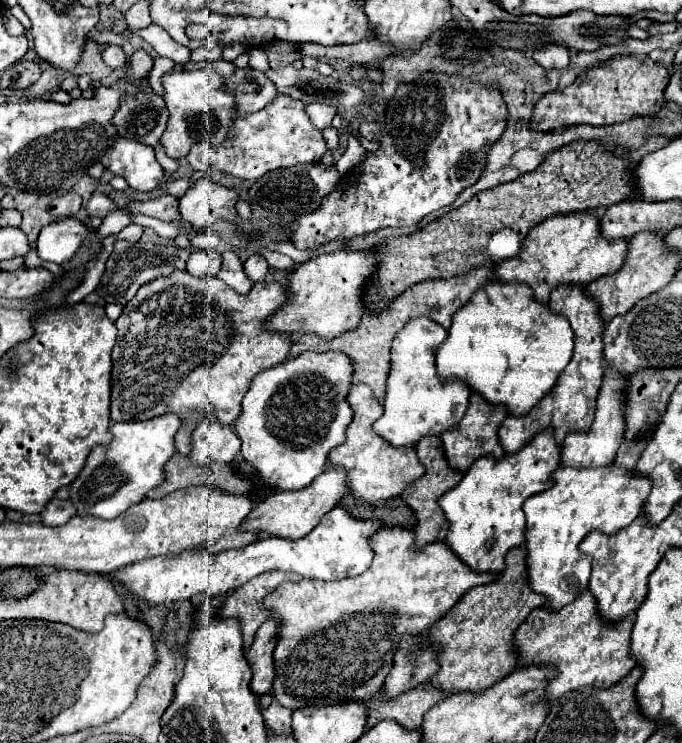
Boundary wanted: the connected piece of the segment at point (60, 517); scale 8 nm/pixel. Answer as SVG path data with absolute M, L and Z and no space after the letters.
M57 497L51 499L49 505L45 507L45 511L41 513L43 525L49 525L49 527L63 525L75 515L77 515L77 509L73 509L73 503L69 503L69 499L63 501L63 499L57 499Z

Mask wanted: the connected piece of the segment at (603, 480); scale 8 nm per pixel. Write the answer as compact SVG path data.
M615 461L605 467L559 465L553 479L553 487L529 497L523 511L527 515L525 545L531 589L549 599L549 609L559 609L571 603L589 585L589 555L577 551L583 537L593 529L613 533L627 527L641 513L653 483L649 483L649 475L629 471Z

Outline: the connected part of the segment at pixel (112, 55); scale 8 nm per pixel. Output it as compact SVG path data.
M107 45L107 47L103 49L103 59L105 59L105 63L107 63L111 69L125 69L127 57L125 57L121 45Z

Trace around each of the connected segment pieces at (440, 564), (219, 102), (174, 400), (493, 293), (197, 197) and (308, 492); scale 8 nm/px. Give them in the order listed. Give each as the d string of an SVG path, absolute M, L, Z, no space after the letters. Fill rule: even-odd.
M385 527L373 537L377 547L371 567L353 579L339 581L285 581L269 597L265 607L281 619L279 643L275 649L277 677L273 683L273 697L287 709L301 709L307 705L345 703L373 697L381 691L383 681L393 665L393 655L399 639L405 633L421 633L439 621L471 587L491 583L499 573L479 573L461 563L447 543L429 543L425 549L415 547L413 531L403 527Z
M207 69L171 71L161 77L161 85L165 89L163 97L169 111L169 123L161 137L161 145L165 147L169 157L173 159L187 157L191 145L203 139L213 143L221 143L227 139L227 129L231 127L233 121L235 99L223 85L221 75Z
M175 271L169 277L161 277L155 279L147 285L141 287L141 291L125 305L121 317L115 321L119 335L117 335L117 345L113 349L113 373L111 373L111 421L147 421L153 417L159 417L163 413L175 411L181 415L181 419L185 421L189 417L189 409L197 407L199 411L215 411L217 419L225 425L233 425L233 421L239 417L241 413L241 399L249 389L249 383L253 381L253 377L267 367L273 367L277 361L285 361L289 357L289 349L293 345L293 337L289 333L275 333L275 331L267 331L265 329L265 319L271 317L279 307L283 307L287 301L287 289L279 283L255 283L253 289L247 295L241 295L237 291L233 291L231 287L227 287L219 277L207 277L207 279L197 279L191 277L187 271Z
M491 279L485 287L479 287L475 295L471 295L461 311L453 315L447 339L437 349L437 371L439 375L461 377L487 401L503 403L509 413L525 415L551 391L559 373L569 363L571 351L573 331L561 313L553 313L547 305L537 303L537 299L533 299L533 291L529 291L529 287L521 287L521 283L497 283L497 279Z
M211 177L195 181L181 197L181 217L195 229L205 229L217 219L237 219L237 191L229 189Z
M327 467L317 479L313 479L313 483L301 491L279 491L267 497L267 501L259 503L249 517L245 519L245 523L241 525L245 531L261 531L261 537L265 535L279 535L285 539L301 539L305 537L309 531L313 531L313 527L321 521L321 517L331 511L339 499L347 493L345 487L345 469L343 467Z

